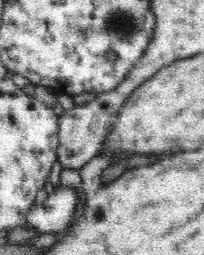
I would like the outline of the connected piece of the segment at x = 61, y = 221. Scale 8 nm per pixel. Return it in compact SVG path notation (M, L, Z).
M56 187L56 191L48 195L48 198L41 206L36 206L36 209L27 214L26 228L35 229L42 235L64 232L75 218L74 213L76 212L79 199L81 199L81 194L76 189Z

